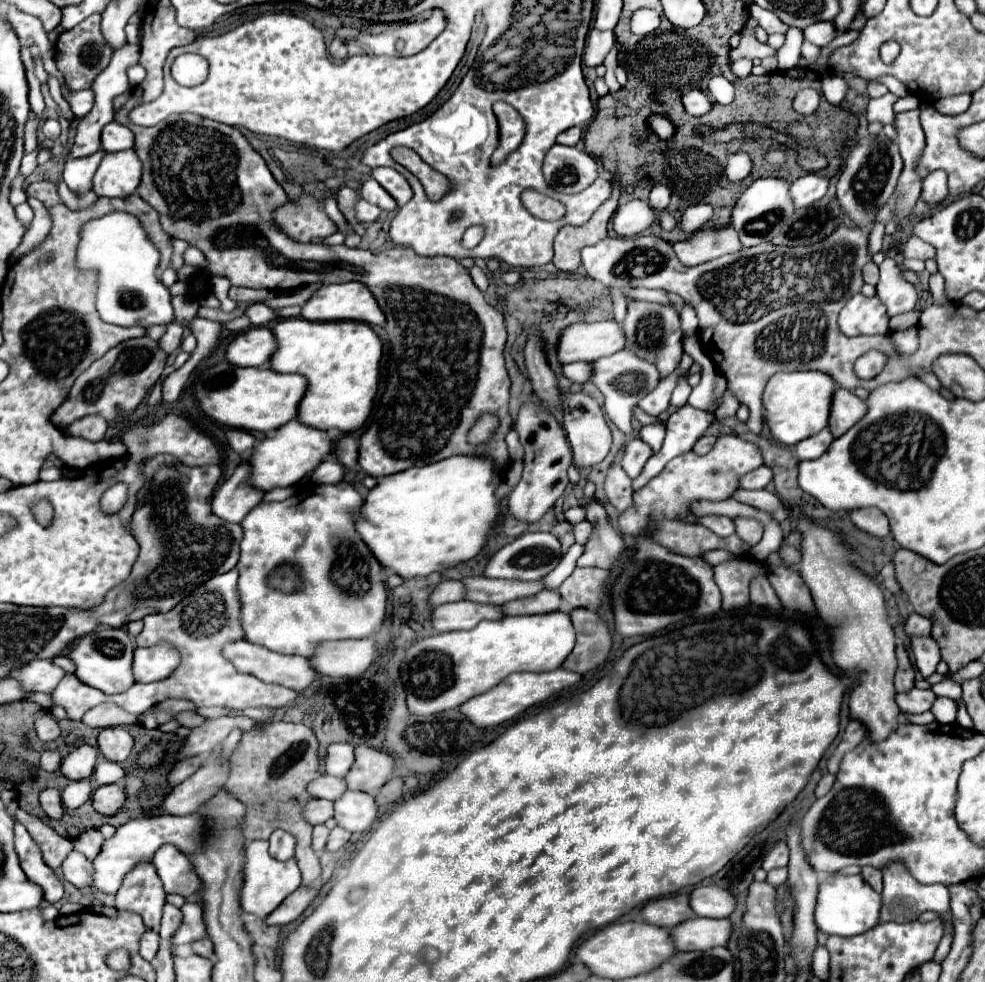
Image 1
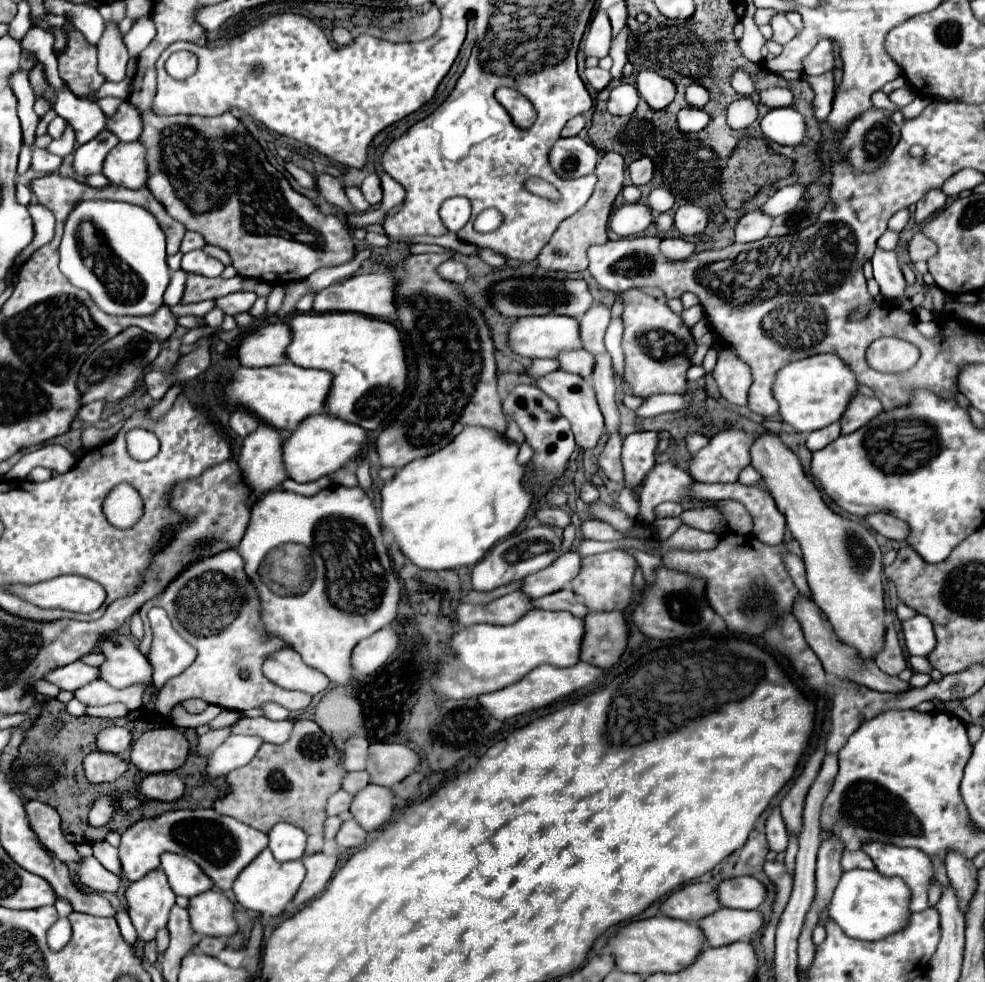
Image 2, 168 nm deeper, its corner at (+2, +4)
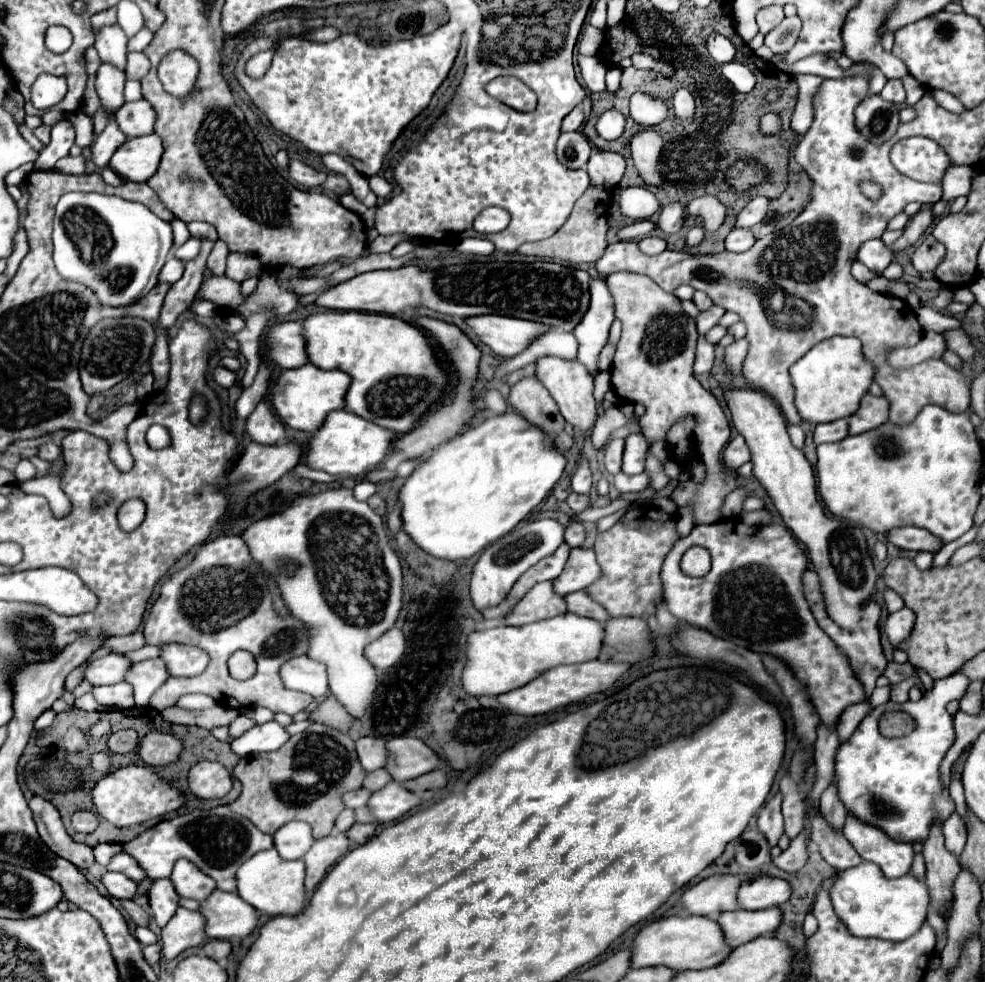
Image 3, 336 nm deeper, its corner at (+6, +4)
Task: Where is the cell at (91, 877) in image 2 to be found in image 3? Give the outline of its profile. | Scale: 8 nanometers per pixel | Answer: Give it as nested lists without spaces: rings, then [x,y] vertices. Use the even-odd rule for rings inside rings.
[[[108,872],[108,874],[102,876],[100,882],[108,890],[108,896],[114,896],[114,898],[120,898],[120,900],[132,898],[134,890],[136,890],[136,882],[122,876],[120,872]]]

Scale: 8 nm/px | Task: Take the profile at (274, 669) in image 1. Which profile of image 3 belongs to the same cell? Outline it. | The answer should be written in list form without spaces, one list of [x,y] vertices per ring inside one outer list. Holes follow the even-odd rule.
[[[296,656],[284,662],[280,668],[280,678],[282,684],[290,690],[300,690],[314,698],[328,694],[326,666],[310,660],[308,656]]]

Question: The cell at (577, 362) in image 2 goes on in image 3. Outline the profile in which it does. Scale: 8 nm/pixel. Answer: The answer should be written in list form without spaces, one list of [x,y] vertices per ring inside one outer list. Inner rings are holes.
[[[550,330],[550,332],[546,332],[546,336],[540,336],[538,340],[534,340],[534,346],[530,346],[526,352],[506,360],[500,366],[500,370],[496,372],[496,376],[506,376],[506,374],[510,374],[526,364],[532,364],[544,356],[556,356],[562,360],[576,360],[576,352],[578,352],[578,342],[572,334],[560,332],[560,330]]]

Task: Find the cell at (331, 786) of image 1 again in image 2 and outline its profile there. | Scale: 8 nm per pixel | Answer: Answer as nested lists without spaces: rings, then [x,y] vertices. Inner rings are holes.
[[[350,772],[344,780],[342,780],[342,788],[348,792],[360,792],[362,788],[366,788],[370,784],[370,774],[368,772]]]

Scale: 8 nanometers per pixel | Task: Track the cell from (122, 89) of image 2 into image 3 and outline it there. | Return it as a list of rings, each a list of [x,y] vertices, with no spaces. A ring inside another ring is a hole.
[[[126,80],[126,88],[124,88],[124,100],[132,102],[132,100],[140,100],[142,92],[140,92],[140,82],[132,82]]]

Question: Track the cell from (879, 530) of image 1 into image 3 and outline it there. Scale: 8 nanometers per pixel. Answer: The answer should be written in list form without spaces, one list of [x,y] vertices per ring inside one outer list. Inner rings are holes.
[[[900,526],[900,528],[892,528],[886,534],[886,540],[892,542],[898,548],[904,550],[928,550],[928,552],[936,552],[942,548],[942,544],[938,542],[936,536],[932,536],[928,530],[924,528],[916,528],[916,526]]]

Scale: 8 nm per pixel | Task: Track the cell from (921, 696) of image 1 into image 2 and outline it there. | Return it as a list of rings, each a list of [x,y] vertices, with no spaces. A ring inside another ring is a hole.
[[[800,596],[800,598],[796,600],[796,604],[794,604],[794,616],[796,616],[796,620],[798,620],[800,626],[802,626],[802,632],[804,632],[804,638],[806,638],[806,642],[808,642],[808,646],[816,652],[816,656],[820,658],[820,662],[822,662],[822,666],[824,666],[824,670],[826,670],[828,674],[834,674],[834,676],[844,678],[844,680],[852,680],[852,682],[856,682],[856,684],[862,684],[862,686],[866,686],[866,688],[870,688],[870,690],[878,690],[878,692],[902,692],[902,690],[908,690],[908,688],[910,688],[908,682],[902,682],[902,680],[896,678],[896,676],[886,676],[886,674],[876,666],[874,660],[862,658],[856,648],[842,644],[842,642],[838,640],[838,636],[834,634],[834,630],[830,628],[830,622],[826,620],[826,614],[814,604],[814,600],[808,600],[808,598]]]

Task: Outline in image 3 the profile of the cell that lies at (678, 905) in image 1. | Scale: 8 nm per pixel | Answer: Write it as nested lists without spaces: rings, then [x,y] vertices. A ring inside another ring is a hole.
[[[710,876],[682,894],[682,906],[696,916],[716,916],[726,910],[736,910],[738,876]]]

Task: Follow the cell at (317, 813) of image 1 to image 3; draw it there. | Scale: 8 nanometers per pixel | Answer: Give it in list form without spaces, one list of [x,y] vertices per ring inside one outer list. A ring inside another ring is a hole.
[[[360,788],[360,790],[346,792],[342,796],[342,802],[344,802],[346,808],[362,808],[368,802],[368,798],[370,798],[370,792],[366,792],[364,788]]]

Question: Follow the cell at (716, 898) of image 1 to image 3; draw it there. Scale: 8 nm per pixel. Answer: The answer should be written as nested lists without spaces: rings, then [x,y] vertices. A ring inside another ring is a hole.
[[[770,876],[744,878],[738,888],[738,906],[754,906],[752,910],[780,906],[788,898],[790,898],[790,884],[782,878]]]

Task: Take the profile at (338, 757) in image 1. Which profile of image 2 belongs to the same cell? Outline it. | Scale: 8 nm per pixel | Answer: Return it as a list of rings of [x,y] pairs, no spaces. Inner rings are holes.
[[[350,738],[346,740],[344,748],[344,768],[352,770],[366,770],[366,756],[368,756],[368,740],[366,738]]]

